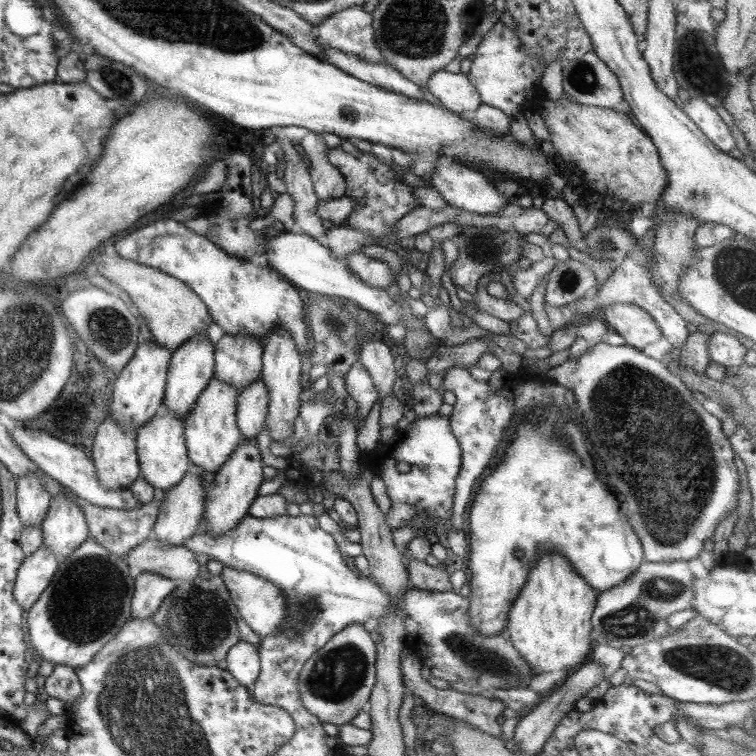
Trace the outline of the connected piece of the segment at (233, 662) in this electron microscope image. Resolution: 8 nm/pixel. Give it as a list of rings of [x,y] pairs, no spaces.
[[[245,641],[236,642],[225,656],[225,670],[241,686],[253,684],[259,674],[257,646]]]

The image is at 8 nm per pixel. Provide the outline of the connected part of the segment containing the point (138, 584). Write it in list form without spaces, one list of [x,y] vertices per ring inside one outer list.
[[[141,572],[134,579],[134,593],[130,600],[131,619],[149,619],[161,601],[171,593],[175,582],[151,572]]]

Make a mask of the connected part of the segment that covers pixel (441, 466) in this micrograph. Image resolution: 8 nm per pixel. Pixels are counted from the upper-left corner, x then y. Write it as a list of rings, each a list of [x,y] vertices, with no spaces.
[[[448,416],[416,417],[401,432],[395,432],[391,440],[377,440],[373,449],[361,452],[358,463],[373,476],[380,475],[390,500],[389,510],[384,514],[385,524],[391,530],[410,524],[413,516],[423,516],[434,526],[450,518],[455,478],[461,466],[461,449],[450,432]]]

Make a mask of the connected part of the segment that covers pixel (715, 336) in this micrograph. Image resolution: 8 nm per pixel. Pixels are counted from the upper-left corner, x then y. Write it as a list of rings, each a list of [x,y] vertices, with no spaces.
[[[713,332],[707,344],[709,359],[726,369],[744,364],[746,348],[733,335]]]

